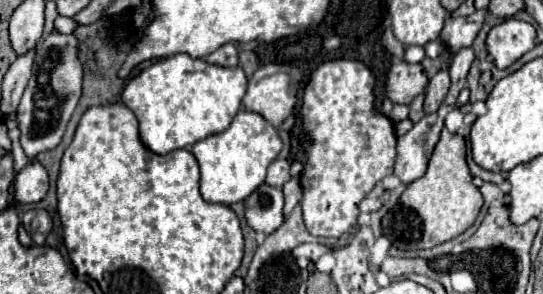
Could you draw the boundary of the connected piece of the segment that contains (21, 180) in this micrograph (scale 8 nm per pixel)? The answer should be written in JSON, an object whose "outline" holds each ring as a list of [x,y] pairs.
{"outline":[[[30,161],[16,177],[16,201],[30,205],[38,203],[48,193],[48,173],[38,161]]]}

